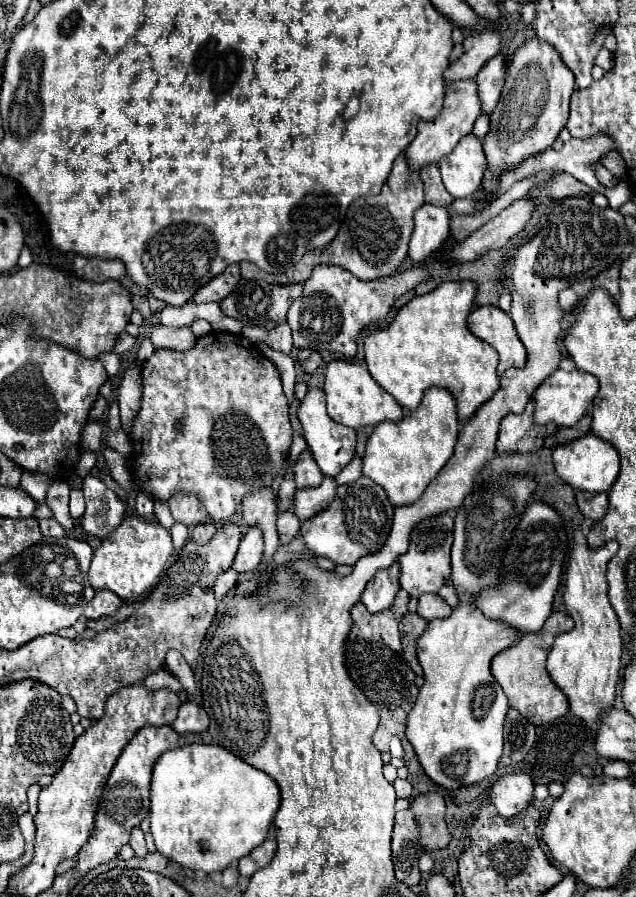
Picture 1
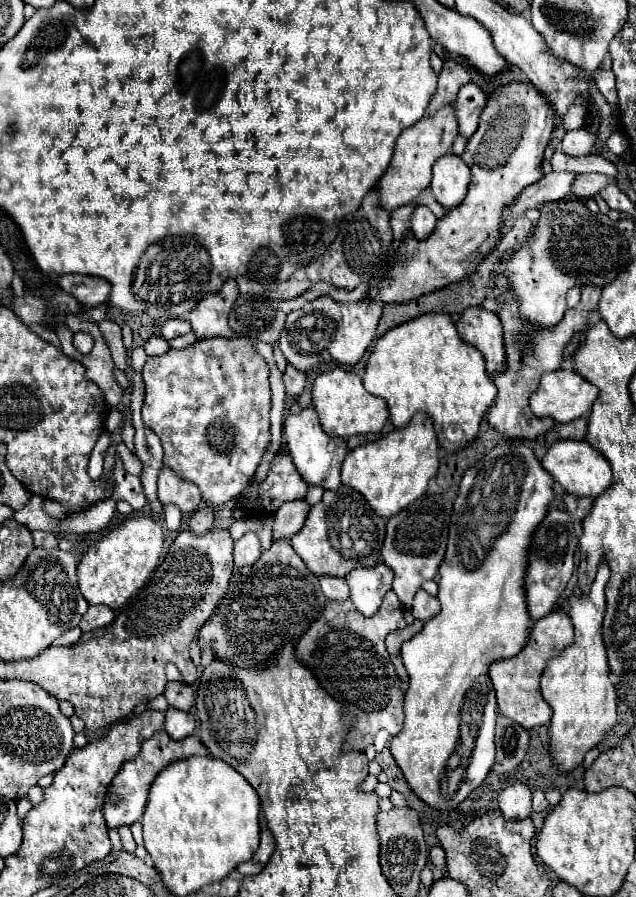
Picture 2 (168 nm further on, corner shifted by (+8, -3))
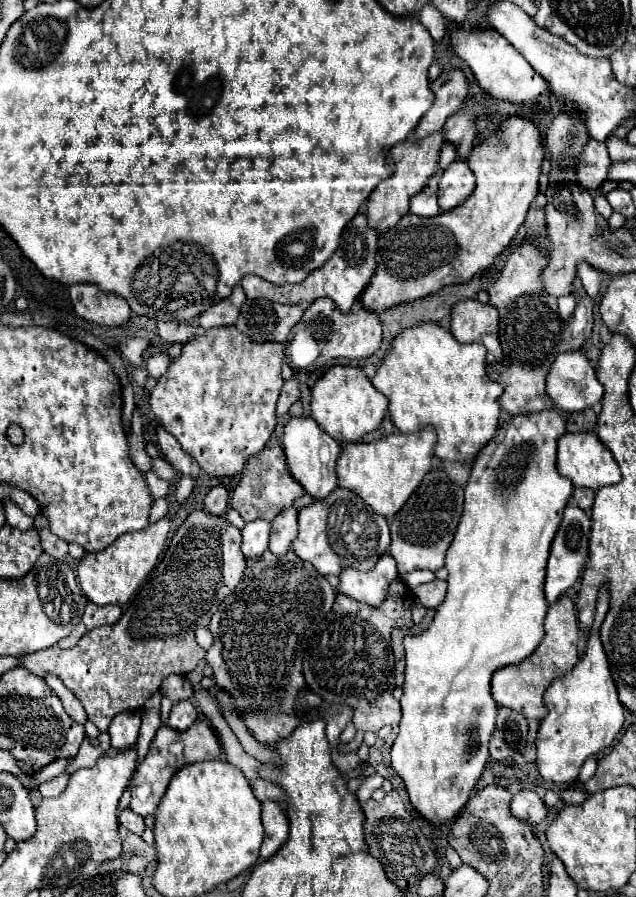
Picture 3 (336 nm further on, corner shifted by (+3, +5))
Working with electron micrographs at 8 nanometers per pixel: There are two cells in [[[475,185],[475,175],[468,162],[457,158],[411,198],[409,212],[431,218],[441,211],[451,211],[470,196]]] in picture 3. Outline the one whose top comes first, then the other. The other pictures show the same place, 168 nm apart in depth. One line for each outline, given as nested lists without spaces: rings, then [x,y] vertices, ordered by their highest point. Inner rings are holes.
[[[457,158],[438,175],[437,198],[441,211],[458,207],[474,191],[475,175],[467,161]]]
[[[438,177],[433,178],[420,193],[411,198],[409,212],[427,218],[436,217],[441,213],[437,198],[437,182]]]

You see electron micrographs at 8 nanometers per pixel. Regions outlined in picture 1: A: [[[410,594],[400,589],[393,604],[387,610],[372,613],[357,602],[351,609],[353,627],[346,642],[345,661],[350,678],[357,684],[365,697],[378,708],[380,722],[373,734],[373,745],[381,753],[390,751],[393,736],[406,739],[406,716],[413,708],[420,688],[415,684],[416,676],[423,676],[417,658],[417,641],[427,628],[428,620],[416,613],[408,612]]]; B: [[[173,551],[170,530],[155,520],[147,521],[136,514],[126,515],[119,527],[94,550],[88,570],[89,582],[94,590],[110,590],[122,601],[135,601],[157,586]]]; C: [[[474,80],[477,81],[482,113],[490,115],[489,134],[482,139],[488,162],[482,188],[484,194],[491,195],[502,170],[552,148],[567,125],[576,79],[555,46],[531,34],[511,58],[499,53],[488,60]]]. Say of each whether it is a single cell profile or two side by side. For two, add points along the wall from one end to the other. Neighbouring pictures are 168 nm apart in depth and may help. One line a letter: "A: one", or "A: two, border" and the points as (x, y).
A: two, border (408, 613), (400, 620), (398, 627), (402, 655), (416, 675)
B: one
C: two, border (507, 59), (505, 63), (505, 78), (497, 103), (490, 112), (490, 115)

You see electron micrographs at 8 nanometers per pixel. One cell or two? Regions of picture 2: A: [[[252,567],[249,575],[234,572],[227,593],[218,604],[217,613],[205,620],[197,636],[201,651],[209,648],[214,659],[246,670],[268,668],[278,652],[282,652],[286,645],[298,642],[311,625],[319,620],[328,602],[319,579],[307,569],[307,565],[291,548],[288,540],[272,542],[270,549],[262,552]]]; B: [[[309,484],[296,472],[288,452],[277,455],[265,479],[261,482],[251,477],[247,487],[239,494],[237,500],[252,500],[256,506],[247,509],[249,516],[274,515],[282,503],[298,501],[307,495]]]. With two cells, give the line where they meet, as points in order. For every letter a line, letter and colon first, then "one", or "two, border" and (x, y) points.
A: one
B: one

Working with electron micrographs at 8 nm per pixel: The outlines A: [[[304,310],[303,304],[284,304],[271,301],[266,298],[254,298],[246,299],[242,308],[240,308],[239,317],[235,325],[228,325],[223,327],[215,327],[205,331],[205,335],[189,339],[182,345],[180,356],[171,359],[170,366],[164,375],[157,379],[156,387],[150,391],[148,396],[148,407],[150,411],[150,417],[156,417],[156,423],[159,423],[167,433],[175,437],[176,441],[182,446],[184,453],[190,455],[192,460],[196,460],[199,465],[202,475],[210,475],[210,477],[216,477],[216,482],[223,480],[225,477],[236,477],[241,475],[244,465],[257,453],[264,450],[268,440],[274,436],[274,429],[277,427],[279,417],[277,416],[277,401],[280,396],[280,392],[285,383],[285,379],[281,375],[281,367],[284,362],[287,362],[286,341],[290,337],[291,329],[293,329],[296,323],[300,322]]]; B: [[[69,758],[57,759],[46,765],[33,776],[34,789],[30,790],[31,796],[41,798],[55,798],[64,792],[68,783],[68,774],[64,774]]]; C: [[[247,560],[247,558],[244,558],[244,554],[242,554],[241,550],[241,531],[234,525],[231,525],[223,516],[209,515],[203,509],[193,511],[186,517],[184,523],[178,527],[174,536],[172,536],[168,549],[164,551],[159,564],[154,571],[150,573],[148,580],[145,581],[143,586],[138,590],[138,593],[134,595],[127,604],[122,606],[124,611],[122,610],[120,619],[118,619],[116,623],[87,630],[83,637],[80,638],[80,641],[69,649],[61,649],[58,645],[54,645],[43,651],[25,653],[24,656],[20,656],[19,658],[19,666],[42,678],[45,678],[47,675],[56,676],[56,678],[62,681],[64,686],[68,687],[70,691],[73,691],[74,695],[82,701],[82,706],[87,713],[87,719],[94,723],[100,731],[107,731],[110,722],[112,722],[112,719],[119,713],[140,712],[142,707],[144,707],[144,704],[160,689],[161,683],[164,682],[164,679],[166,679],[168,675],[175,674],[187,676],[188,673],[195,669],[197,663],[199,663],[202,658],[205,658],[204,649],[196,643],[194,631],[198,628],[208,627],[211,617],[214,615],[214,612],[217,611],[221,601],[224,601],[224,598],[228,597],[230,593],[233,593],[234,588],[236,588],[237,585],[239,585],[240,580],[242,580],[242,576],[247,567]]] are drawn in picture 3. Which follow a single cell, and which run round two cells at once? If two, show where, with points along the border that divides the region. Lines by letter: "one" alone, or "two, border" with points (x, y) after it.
A: two, border (235, 325), (253, 341), (273, 340), (284, 344)
B: two, border (63, 774), (58, 774), (42, 782), (35, 789), (38, 796)
C: one

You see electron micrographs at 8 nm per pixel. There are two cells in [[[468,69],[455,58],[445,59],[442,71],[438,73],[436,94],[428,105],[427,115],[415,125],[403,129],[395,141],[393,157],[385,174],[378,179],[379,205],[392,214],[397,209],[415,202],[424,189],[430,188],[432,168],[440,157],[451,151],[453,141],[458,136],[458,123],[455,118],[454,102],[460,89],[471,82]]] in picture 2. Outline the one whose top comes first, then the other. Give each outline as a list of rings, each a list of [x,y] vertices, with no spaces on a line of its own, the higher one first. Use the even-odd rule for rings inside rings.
[[[455,58],[445,59],[442,71],[438,73],[436,94],[428,105],[427,115],[434,116],[439,109],[454,104],[457,94],[467,82],[471,82],[468,69]]]
[[[454,104],[439,109],[434,116],[423,116],[415,125],[403,129],[395,141],[393,157],[385,174],[378,179],[379,205],[392,214],[397,209],[415,202],[424,189],[430,188],[432,168],[440,157],[451,151],[453,141],[458,136],[458,123],[455,118]]]

